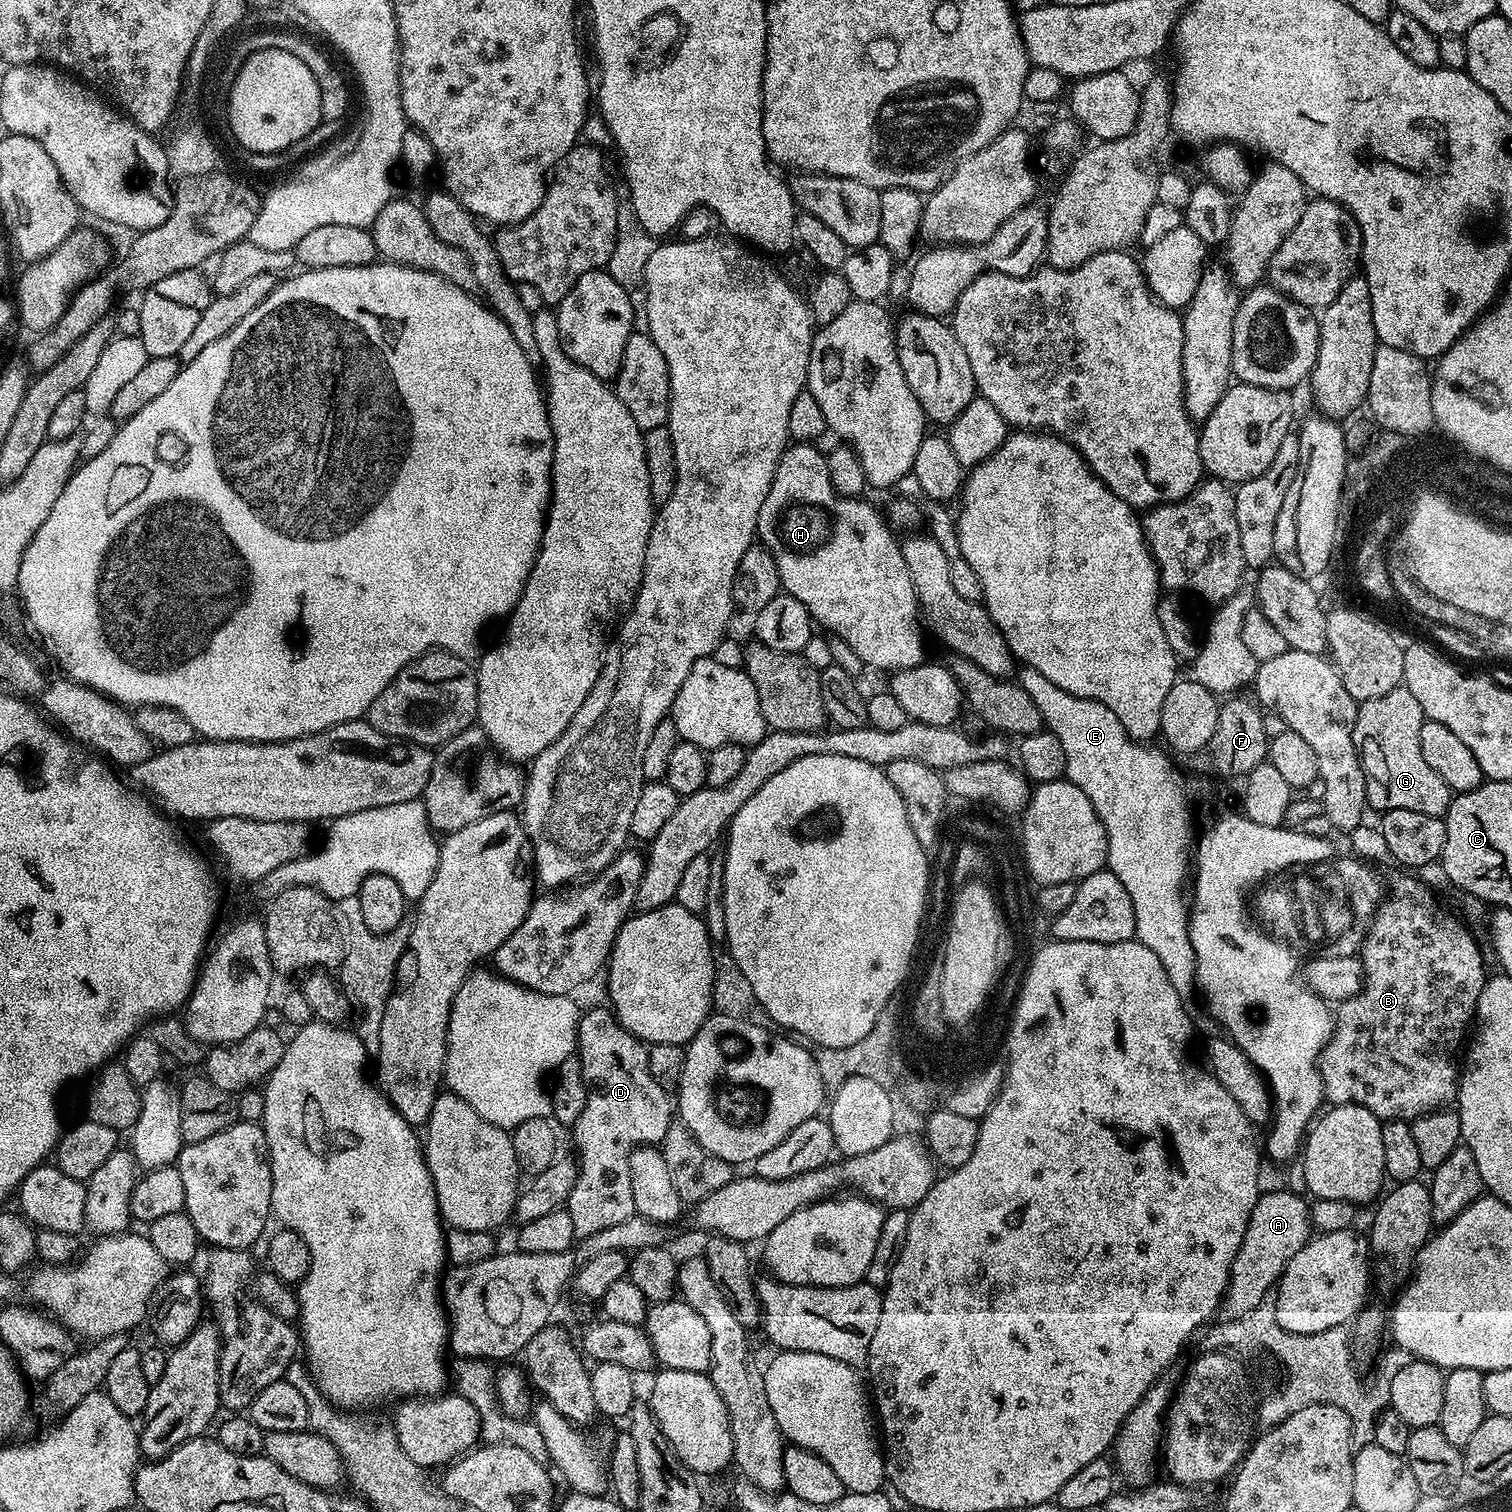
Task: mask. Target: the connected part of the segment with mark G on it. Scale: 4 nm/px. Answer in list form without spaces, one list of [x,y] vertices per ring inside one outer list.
[[[1403,686],[1395,688],[1394,690],[1390,690],[1390,694],[1382,694],[1382,698],[1370,698],[1369,700],[1363,701],[1356,709],[1356,725],[1354,726],[1354,742],[1356,743],[1356,751],[1360,754],[1360,766],[1364,769],[1364,777],[1366,778],[1366,794],[1368,795],[1368,803],[1374,809],[1377,808],[1377,813],[1383,814],[1385,812],[1389,812],[1390,810],[1418,810],[1418,814],[1430,814],[1431,816],[1439,816],[1444,817],[1448,812],[1448,807],[1450,806],[1450,802],[1452,801],[1452,797],[1454,795],[1452,789],[1446,786],[1446,782],[1442,782],[1442,778],[1438,778],[1438,774],[1434,774],[1434,769],[1426,762],[1426,758],[1422,755],[1422,746],[1418,742],[1418,734],[1422,730],[1422,726],[1425,722],[1425,714],[1422,710],[1422,706],[1418,706],[1418,698],[1414,698],[1414,694],[1410,694],[1410,690]]]

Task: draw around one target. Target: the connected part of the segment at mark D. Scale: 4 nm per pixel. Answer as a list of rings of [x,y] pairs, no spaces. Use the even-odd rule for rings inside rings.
[[[604,1008],[585,1011],[580,1017],[580,1025],[576,1028],[576,1052],[580,1072],[589,1089],[586,1106],[574,1125],[576,1148],[580,1151],[580,1156],[578,1155],[574,1190],[570,1194],[566,1210],[574,1222],[576,1235],[580,1238],[606,1230],[618,1222],[625,1222],[636,1214],[634,1194],[630,1194],[630,1154],[641,1146],[659,1145],[666,1138],[667,1128],[674,1121],[674,1104],[669,1093],[662,1086],[658,1086],[654,1078],[650,1078],[649,1045],[621,1026],[615,1012]]]

